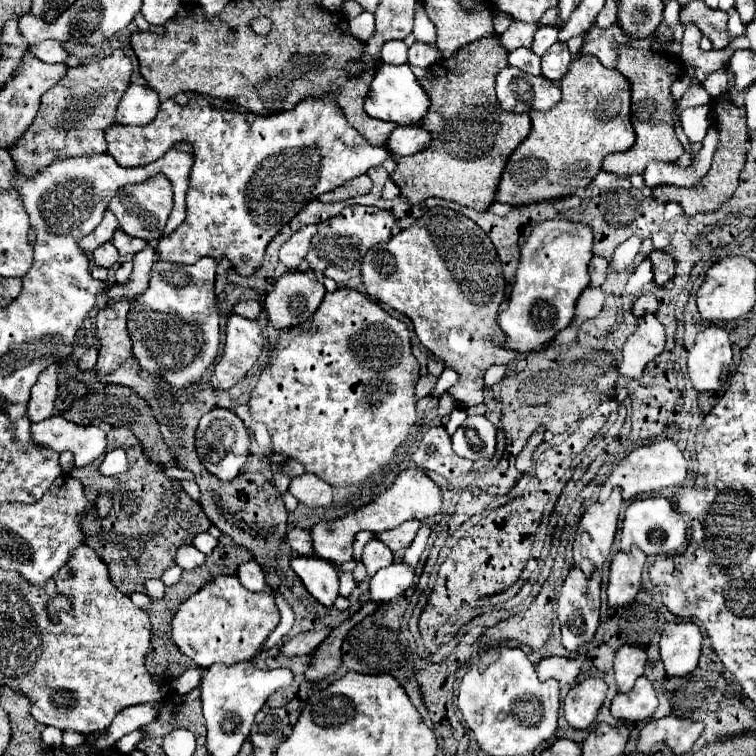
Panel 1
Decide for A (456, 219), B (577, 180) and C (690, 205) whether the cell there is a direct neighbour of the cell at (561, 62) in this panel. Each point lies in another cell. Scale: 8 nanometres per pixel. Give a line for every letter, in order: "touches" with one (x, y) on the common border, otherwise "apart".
A: apart
B: touches (566, 71)
C: apart

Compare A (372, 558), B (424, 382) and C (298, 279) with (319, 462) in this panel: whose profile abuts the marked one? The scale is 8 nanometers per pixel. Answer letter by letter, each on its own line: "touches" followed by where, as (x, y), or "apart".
A: apart
B: touches (414, 388)
C: touches (310, 316)

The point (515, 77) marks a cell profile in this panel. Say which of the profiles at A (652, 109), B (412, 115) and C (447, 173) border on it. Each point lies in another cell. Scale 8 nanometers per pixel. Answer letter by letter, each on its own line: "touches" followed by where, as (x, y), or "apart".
A: apart
B: apart
C: touches (498, 100)

